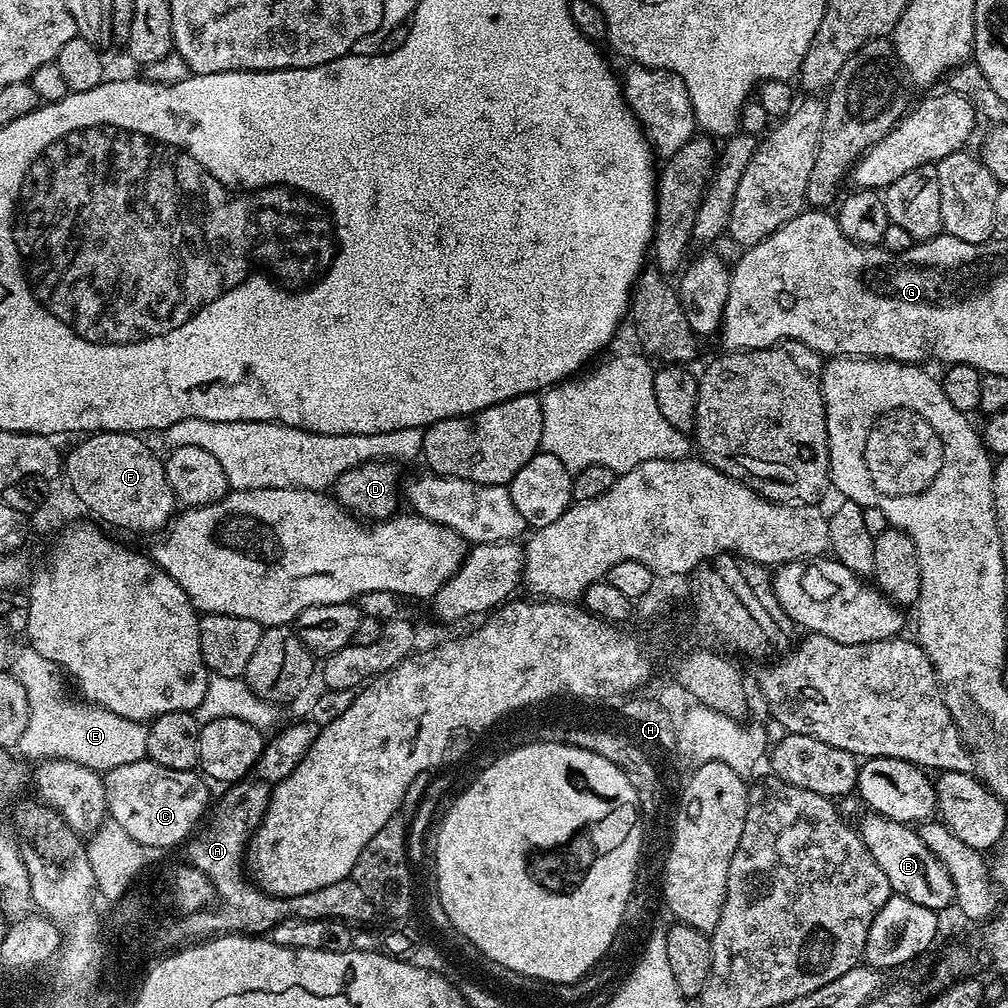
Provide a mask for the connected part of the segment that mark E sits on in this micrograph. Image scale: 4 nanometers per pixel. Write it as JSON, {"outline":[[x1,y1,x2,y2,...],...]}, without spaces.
{"outline":[[28,646,25,652,24,649,17,651,10,671,18,678,18,682,22,682,22,690,26,690,26,698,30,702,30,722,26,722,26,734,22,734,18,748,32,762,69,760,103,774,114,766,126,766,147,757,148,724,122,718,96,704,79,699,67,700,64,697,65,673,54,662,50,662,50,658,42,658,42,654]]}

